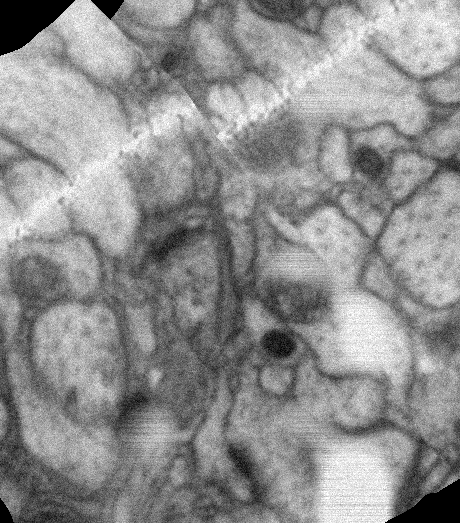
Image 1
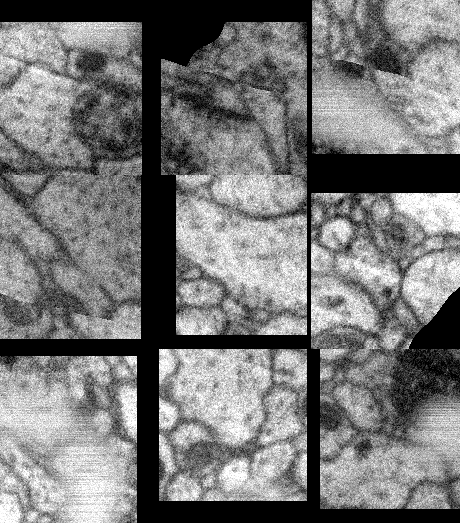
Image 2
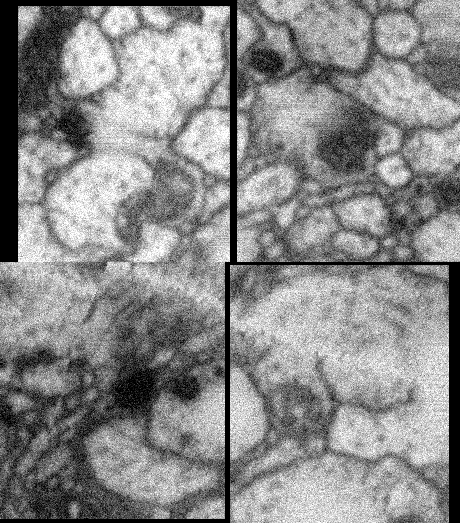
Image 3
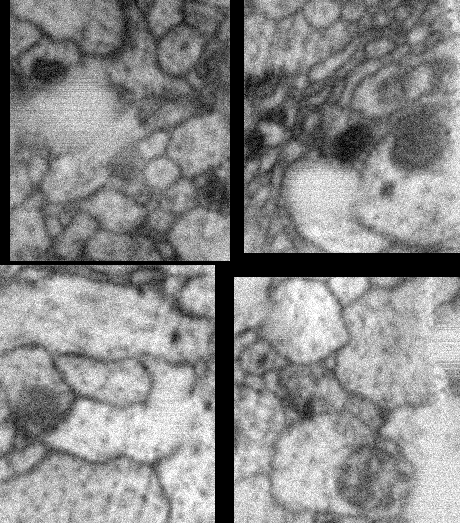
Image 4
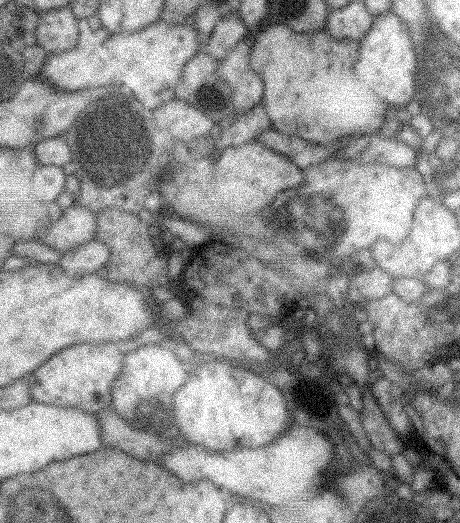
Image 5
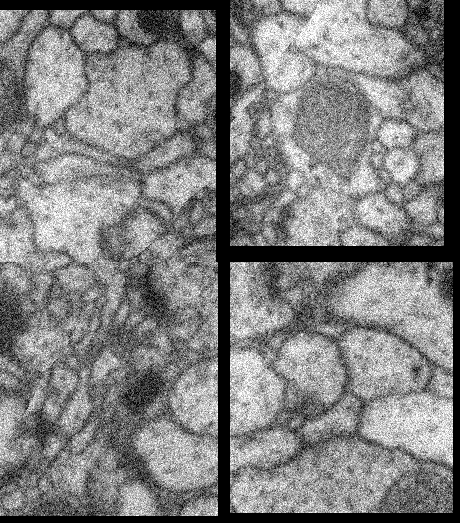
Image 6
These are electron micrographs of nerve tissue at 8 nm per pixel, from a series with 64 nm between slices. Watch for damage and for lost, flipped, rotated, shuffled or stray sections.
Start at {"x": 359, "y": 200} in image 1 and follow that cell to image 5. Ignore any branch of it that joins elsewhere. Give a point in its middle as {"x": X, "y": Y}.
{"x": 247, "y": 125}

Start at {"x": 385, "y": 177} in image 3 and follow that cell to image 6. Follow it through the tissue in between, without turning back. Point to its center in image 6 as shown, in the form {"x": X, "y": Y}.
{"x": 403, "y": 165}

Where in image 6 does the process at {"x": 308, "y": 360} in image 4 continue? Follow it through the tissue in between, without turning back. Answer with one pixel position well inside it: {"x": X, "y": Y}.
{"x": 55, "y": 67}

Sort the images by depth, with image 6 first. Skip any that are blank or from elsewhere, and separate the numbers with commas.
6, 5, 2, 1, 3, 4

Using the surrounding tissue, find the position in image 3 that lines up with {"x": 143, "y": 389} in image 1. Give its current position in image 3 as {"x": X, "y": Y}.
{"x": 156, "y": 373}

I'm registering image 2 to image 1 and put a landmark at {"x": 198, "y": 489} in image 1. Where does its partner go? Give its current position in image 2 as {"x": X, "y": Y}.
{"x": 290, "y": 80}

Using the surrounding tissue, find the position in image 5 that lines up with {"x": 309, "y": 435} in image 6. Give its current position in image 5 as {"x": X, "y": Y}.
{"x": 145, "y": 448}

